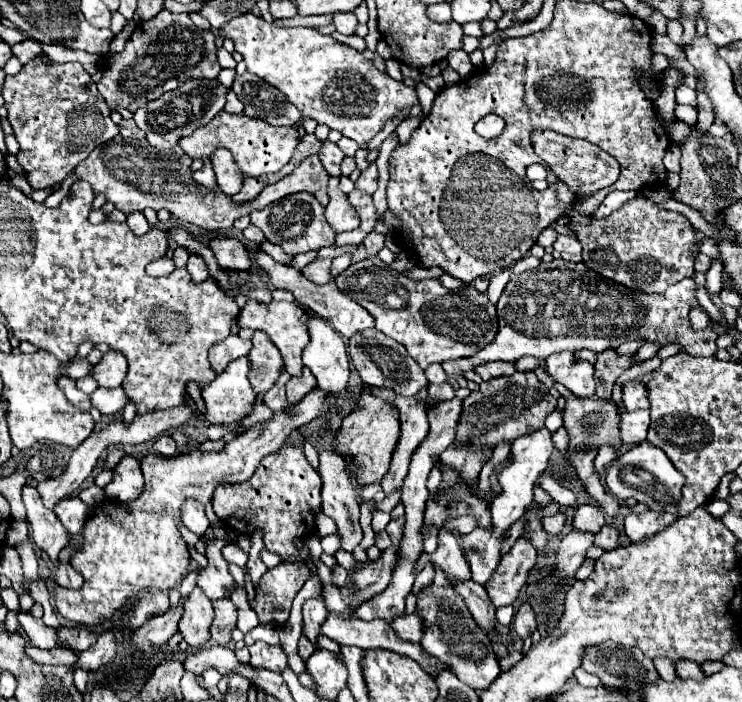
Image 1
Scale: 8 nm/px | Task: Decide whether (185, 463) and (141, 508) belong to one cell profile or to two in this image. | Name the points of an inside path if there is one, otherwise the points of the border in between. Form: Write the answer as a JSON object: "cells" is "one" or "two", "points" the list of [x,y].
{"cells":"one","points":[[161,488]]}

